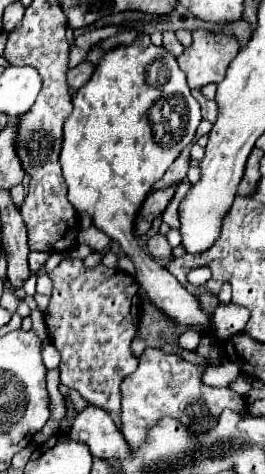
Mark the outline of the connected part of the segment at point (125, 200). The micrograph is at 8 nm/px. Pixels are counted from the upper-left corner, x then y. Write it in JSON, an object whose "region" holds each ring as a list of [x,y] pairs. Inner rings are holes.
{"region":[[[140,35],[134,43],[118,45],[104,53],[90,81],[76,91],[72,103],[74,111],[64,123],[64,143],[60,153],[68,185],[68,201],[78,213],[90,213],[94,225],[120,243],[136,267],[140,289],[144,289],[156,309],[178,325],[200,327],[202,333],[208,333],[212,315],[200,307],[198,297],[188,293],[176,277],[142,251],[136,237],[132,237],[132,217],[136,217],[140,201],[144,201],[152,183],[168,171],[180,151],[192,141],[202,121],[200,105],[190,93],[186,75],[178,67],[176,57],[164,47],[152,45],[148,35]],[[152,63],[154,79],[148,79],[146,71]],[[150,107],[156,111],[152,111],[152,123],[148,125]]]}

